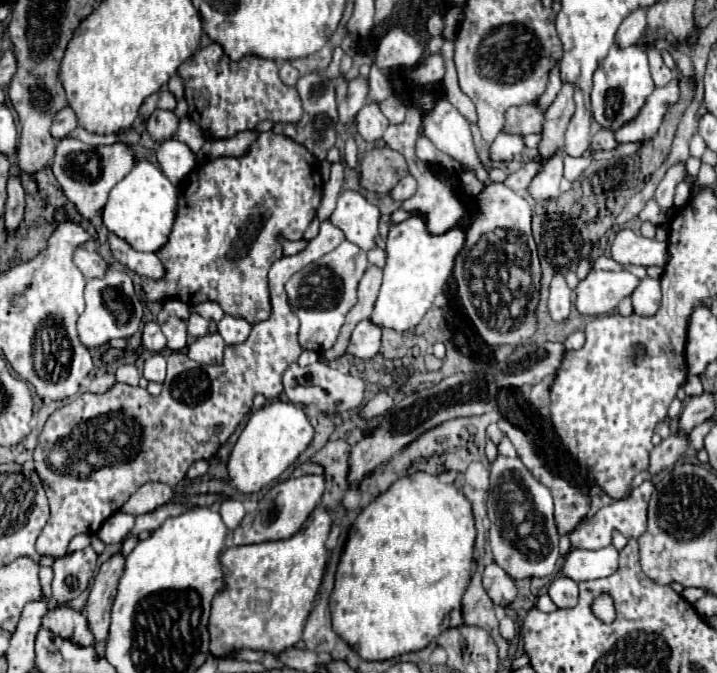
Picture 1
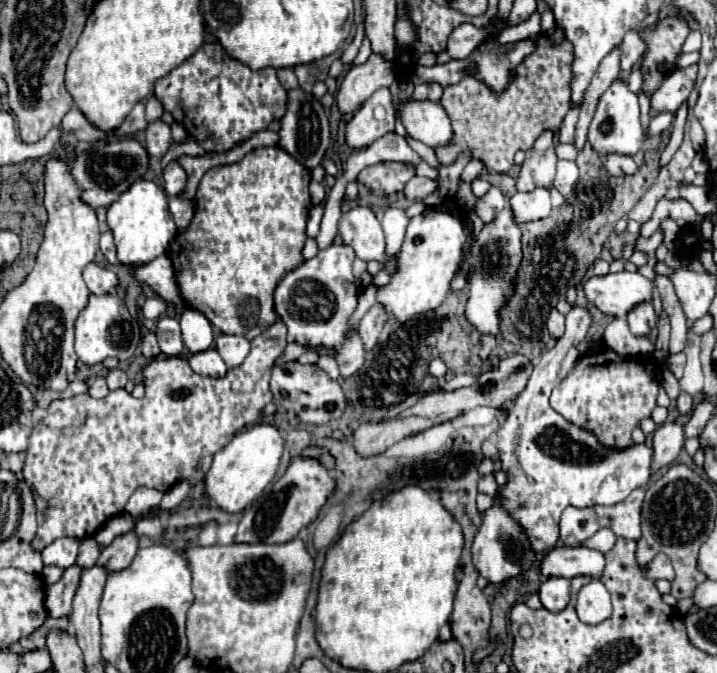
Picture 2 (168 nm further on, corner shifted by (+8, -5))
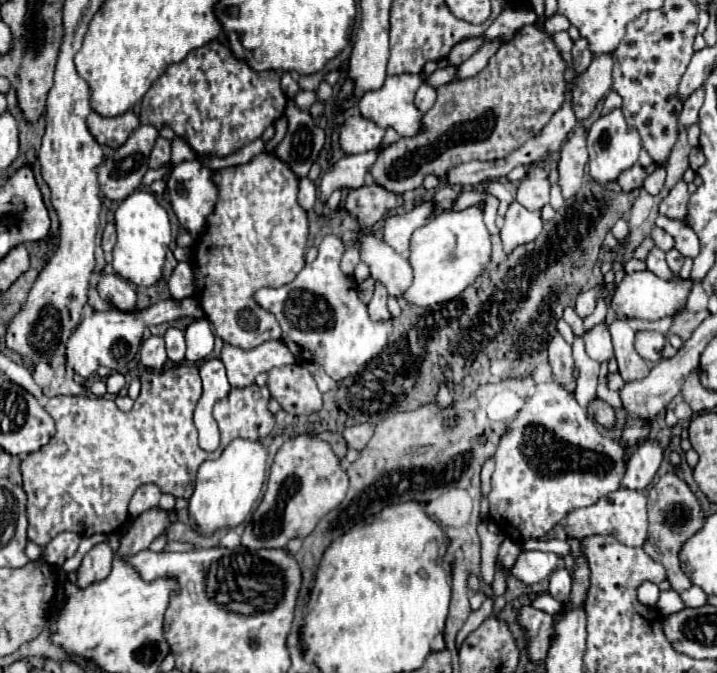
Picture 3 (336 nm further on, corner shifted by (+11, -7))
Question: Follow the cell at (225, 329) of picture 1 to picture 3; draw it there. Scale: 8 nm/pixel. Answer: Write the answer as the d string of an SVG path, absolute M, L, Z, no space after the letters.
M266 341L254 349L224 345L220 359L226 365L228 381L234 387L252 385L258 373L294 363L294 355L282 341Z

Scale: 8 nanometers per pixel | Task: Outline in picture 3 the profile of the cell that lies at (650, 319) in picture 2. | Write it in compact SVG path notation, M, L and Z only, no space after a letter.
M638 331L634 347L646 361L656 363L656 361L660 361L660 351L662 351L664 343L666 343L666 337L658 331Z

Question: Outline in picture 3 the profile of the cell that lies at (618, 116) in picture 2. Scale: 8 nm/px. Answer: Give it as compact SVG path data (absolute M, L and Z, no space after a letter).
M614 109L600 119L596 119L588 131L588 151L590 151L590 175L598 183L616 181L618 173L632 167L638 161L640 153L640 135L636 129L628 127L620 109Z

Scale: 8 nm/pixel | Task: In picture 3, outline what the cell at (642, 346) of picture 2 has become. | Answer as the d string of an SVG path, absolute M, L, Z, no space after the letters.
M604 361L604 363L600 365L600 381L598 381L598 391L596 391L596 395L598 395L600 399L604 399L606 403L610 403L616 411L622 411L624 407L622 407L620 395L618 395L616 391L612 391L610 387L606 387L606 385L608 385L608 361Z

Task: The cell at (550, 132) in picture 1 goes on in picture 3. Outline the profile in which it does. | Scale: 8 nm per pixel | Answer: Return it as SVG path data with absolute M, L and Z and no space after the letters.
M530 163L526 169L528 169L528 173L518 185L516 199L530 211L542 209L550 201L548 171L536 163Z

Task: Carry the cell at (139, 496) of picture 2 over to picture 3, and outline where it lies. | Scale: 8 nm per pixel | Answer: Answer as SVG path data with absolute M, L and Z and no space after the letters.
M142 485L136 489L134 497L130 499L130 505L128 505L128 513L132 517L138 517L140 513L152 509L158 505L158 499L160 499L160 489L156 485Z

